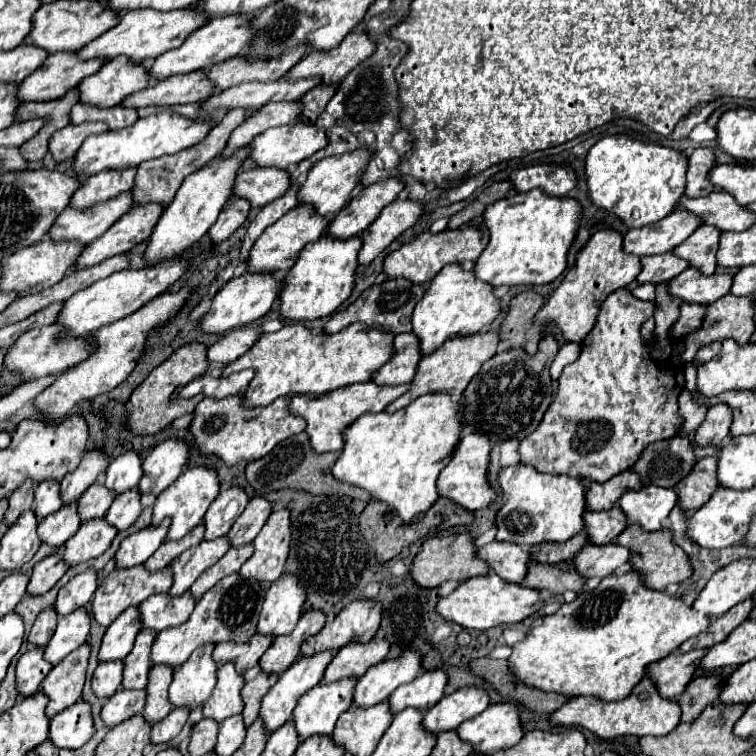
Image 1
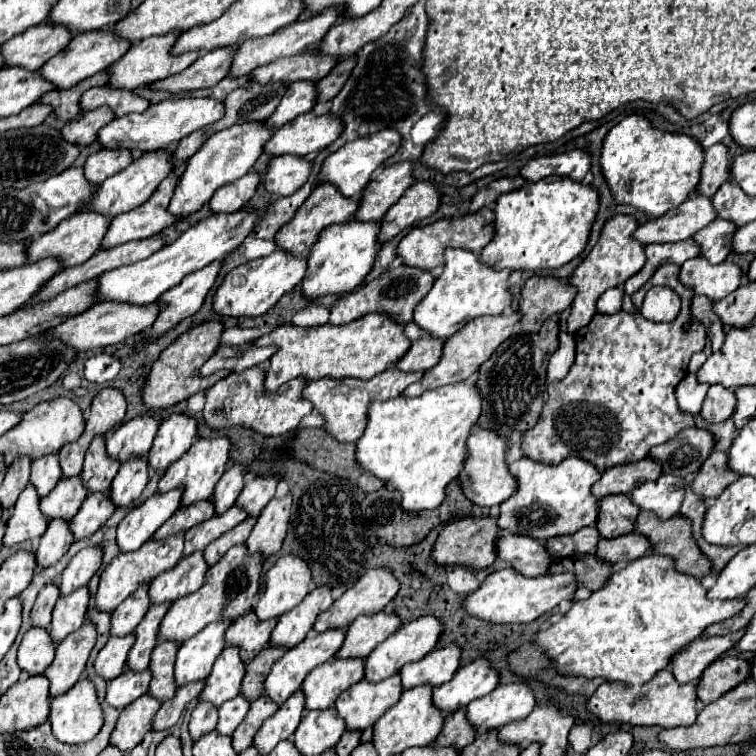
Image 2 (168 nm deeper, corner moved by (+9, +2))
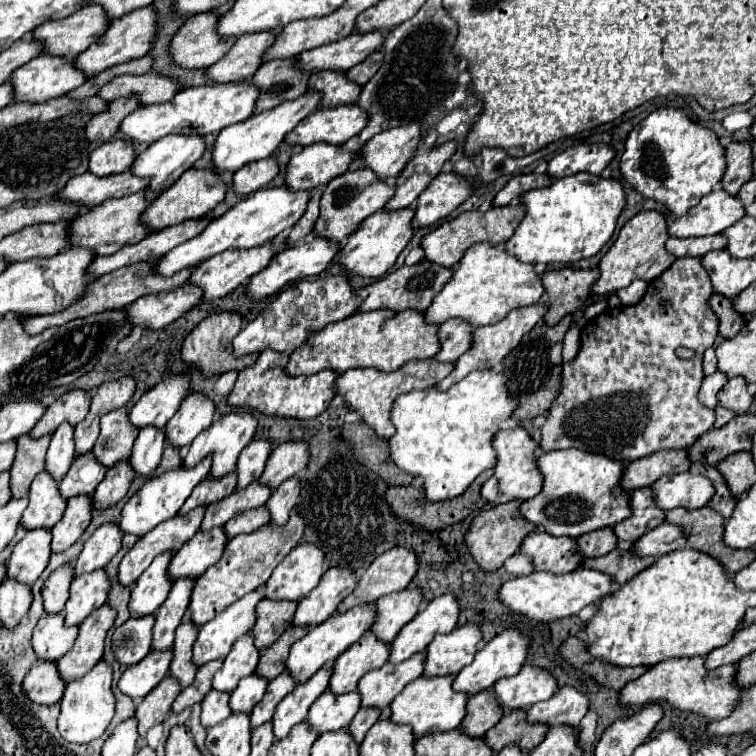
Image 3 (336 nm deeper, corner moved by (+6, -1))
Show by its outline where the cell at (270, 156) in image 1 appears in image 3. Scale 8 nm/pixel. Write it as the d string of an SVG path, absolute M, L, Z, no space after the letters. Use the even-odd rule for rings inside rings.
M355 104L315 110L309 114L309 118L303 118L303 122L293 132L287 134L285 142L299 146L311 146L319 142L339 146L357 136L365 124L367 114Z

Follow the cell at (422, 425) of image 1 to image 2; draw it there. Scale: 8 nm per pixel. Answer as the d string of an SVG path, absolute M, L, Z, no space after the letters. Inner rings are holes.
M452 383L420 397L394 397L376 401L368 411L368 427L358 439L358 463L402 493L406 511L436 509L444 491L466 461L466 439L482 413L482 397L474 383Z

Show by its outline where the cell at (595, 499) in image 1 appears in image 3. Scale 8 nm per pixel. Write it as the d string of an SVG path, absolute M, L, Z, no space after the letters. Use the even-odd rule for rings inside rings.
M661 450L657 454L633 460L619 480L619 486L625 492L633 492L637 488L651 486L655 480L667 474L679 474L689 470L689 460L685 458L685 450Z

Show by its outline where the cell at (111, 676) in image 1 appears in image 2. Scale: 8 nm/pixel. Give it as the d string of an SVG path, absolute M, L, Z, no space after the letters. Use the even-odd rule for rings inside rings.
M134 633L126 637L110 637L104 649L96 657L96 671L106 679L116 679L126 669L126 659L130 653L130 647L134 647Z

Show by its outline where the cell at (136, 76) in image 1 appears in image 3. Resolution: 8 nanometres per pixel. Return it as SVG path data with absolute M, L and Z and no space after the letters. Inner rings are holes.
M195 14L169 42L169 58L179 68L207 68L229 52L235 38L217 38L213 34L217 14Z

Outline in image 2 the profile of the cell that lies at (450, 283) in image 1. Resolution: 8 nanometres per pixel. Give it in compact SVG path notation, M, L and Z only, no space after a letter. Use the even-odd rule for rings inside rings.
M448 249L444 271L434 281L430 293L418 303L414 311L414 323L434 337L448 339L470 319L482 315L500 315L512 305L512 293L508 287L510 275L510 269L498 271L486 265L478 253L472 253L468 249Z

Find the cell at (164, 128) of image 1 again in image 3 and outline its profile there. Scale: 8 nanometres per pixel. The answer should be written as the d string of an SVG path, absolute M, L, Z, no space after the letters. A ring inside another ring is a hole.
M231 82L231 84L205 84L193 86L183 92L177 92L169 102L139 106L131 112L119 126L119 132L133 142L153 144L167 134L195 134L205 136L211 132L219 132L231 124L243 122L251 116L257 100L257 88L251 82Z

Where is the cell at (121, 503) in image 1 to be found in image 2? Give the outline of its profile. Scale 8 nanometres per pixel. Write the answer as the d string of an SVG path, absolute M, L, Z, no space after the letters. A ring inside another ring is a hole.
M134 457L120 465L118 475L112 481L110 497L116 507L126 507L140 497L148 483L148 463L146 457Z

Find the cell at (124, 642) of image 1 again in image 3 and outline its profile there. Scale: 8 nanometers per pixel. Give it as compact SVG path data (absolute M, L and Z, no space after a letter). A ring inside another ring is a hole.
M161 554L161 558L155 558L153 564L135 582L129 600L131 618L143 618L147 614L155 614L155 610L165 602L171 590L169 582L165 582L165 570L171 558L173 558L171 554Z

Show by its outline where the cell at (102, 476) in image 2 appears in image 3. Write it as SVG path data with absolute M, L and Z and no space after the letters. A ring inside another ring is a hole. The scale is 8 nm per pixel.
M125 408L109 412L101 418L101 434L93 446L93 456L107 470L129 458L137 430L129 426L129 414Z

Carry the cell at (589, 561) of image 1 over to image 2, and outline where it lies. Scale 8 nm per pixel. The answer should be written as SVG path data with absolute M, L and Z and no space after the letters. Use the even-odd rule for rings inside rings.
M634 531L634 533L622 535L622 537L614 537L614 539L600 539L596 557L604 559L620 569L648 553L652 553L652 543L644 535Z

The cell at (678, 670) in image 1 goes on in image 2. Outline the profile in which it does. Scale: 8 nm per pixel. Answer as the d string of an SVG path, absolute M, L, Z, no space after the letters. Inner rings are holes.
M740 629L736 633L728 633L722 637L704 637L704 639L698 639L698 643L694 641L682 653L678 653L674 657L674 663L670 665L678 683L698 681L702 677L704 669L710 663L714 663L720 655L730 651L742 639L744 633L746 633L746 629Z

